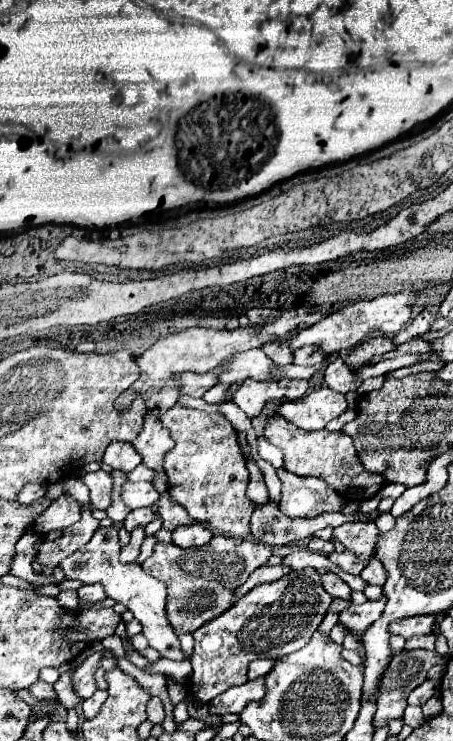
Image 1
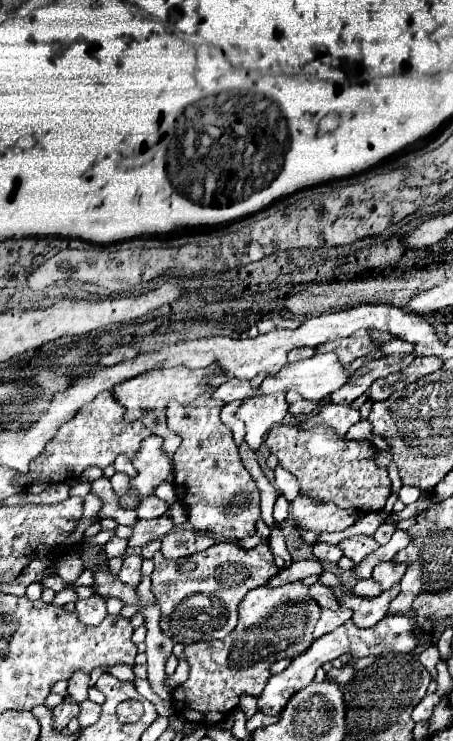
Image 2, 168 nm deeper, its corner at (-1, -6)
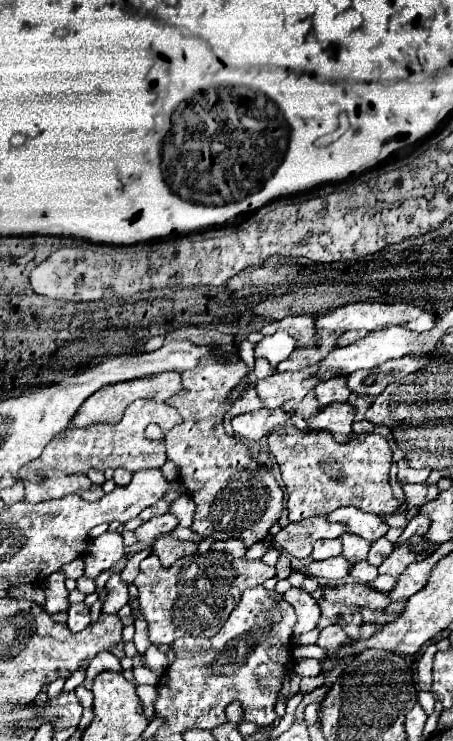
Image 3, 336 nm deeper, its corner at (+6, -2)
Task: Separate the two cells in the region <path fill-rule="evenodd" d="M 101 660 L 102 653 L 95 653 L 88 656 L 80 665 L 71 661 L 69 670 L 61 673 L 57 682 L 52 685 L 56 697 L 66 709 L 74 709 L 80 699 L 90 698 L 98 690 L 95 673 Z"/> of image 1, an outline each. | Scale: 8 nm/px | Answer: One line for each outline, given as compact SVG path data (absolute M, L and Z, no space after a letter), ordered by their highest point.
M102 653L91 654L75 670L75 674L73 674L73 688L77 696L80 696L80 699L90 698L98 690L97 684L95 684L95 673L101 660Z
M71 661L70 665L69 670L64 674L61 673L57 682L52 685L52 688L55 689L56 697L66 709L74 709L80 702L80 696L77 696L73 688L73 674L75 674L78 665L75 661Z

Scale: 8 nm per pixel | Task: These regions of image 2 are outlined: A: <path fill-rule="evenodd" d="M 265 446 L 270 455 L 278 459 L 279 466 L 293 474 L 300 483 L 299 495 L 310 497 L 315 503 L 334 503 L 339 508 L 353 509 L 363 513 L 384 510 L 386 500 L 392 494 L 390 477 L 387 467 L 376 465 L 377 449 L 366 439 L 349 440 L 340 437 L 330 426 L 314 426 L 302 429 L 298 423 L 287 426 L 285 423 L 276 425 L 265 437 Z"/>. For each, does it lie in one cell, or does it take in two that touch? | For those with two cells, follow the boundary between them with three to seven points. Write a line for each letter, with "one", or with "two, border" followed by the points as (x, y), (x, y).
A: one

